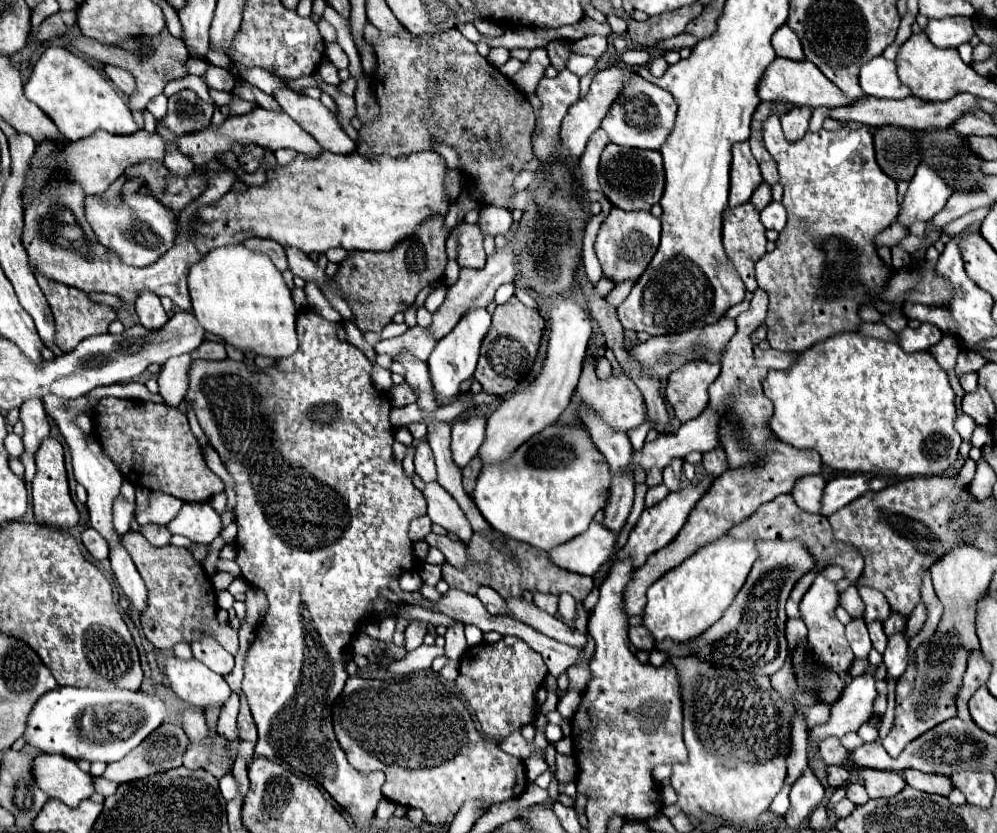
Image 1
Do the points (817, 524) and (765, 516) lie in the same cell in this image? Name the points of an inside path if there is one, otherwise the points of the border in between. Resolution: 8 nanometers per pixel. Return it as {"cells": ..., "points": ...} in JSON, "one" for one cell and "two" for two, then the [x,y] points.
{"cells":"one","points":[[792,524]]}

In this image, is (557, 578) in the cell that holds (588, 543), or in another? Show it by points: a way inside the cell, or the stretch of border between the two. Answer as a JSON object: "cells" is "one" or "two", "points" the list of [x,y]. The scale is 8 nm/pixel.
{"cells":"two","points":[[548,552],[551,562],[553,564],[556,564],[556,567],[580,575],[593,576]]}

